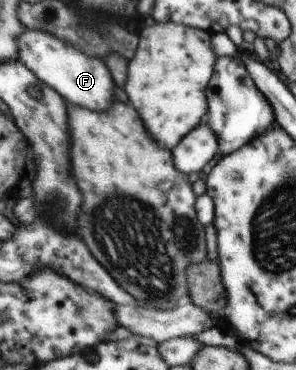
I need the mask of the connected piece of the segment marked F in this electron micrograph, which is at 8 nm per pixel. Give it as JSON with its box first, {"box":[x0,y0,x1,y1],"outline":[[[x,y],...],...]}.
{"box":[18,28,113,110],"outline":[[[24,28],[18,36],[19,56],[26,68],[35,73],[39,81],[45,82],[55,92],[67,98],[67,102],[79,104],[91,110],[107,110],[113,98],[113,80],[107,66],[98,57],[87,55],[69,41],[63,41],[42,29]]]}

